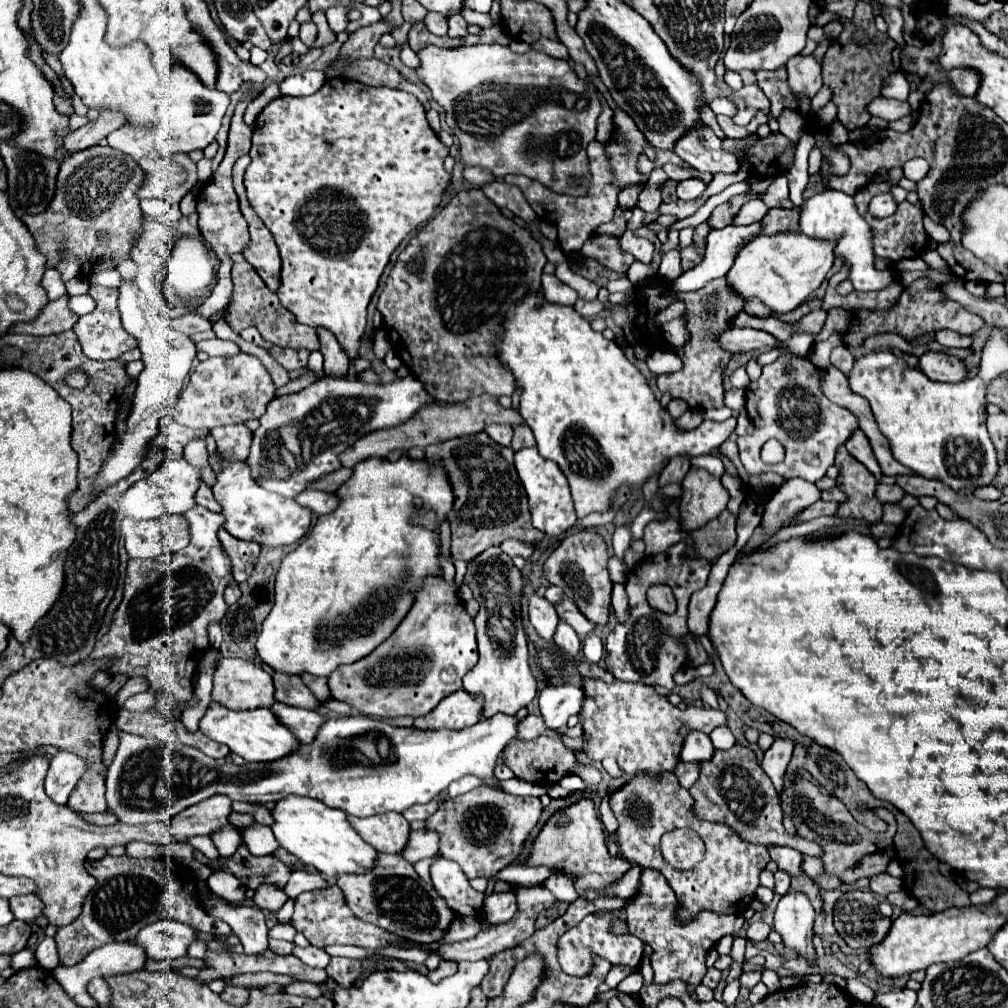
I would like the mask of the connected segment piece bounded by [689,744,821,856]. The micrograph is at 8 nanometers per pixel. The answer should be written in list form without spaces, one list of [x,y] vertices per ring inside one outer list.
[[[735,744],[731,750],[715,750],[715,754],[709,762],[699,762],[699,778],[689,788],[689,794],[695,800],[693,814],[697,814],[697,818],[705,818],[709,822],[725,822],[727,826],[733,826],[733,830],[737,830],[737,834],[741,834],[741,838],[745,838],[745,842],[753,842],[753,844],[761,844],[761,846],[791,846],[807,856],[821,854],[819,844],[803,840],[799,836],[793,838],[783,830],[783,824],[781,824],[783,812],[779,806],[777,790],[773,790],[773,782],[769,782],[765,770],[761,770],[761,766],[757,762],[755,752],[747,746]]]

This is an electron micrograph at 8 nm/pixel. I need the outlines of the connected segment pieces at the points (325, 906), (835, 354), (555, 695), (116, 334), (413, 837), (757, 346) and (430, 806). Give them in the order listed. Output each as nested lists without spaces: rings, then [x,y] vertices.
[[[327,886],[325,890],[313,890],[299,894],[295,900],[295,914],[291,916],[291,926],[297,928],[297,932],[303,932],[305,938],[313,946],[329,946],[329,944],[353,944],[361,948],[385,948],[385,946],[399,946],[399,938],[393,936],[391,932],[377,928],[373,924],[361,922],[359,918],[353,918],[353,912],[347,908],[341,890],[337,886]]]
[[[843,346],[843,348],[833,348],[833,352],[831,352],[831,364],[833,364],[835,368],[839,368],[845,376],[849,376],[849,374],[851,374],[851,368],[853,368],[853,364],[855,364],[855,356],[851,354],[851,350],[849,350],[847,346]]]
[[[573,684],[545,686],[539,694],[541,718],[547,728],[565,726],[571,714],[577,714],[583,704],[583,690]]]
[[[91,286],[89,296],[93,296],[97,306],[91,314],[87,314],[83,320],[79,320],[73,328],[73,332],[77,334],[77,338],[83,346],[85,356],[89,356],[93,360],[109,360],[109,358],[119,358],[123,352],[137,348],[137,340],[131,334],[127,334],[125,328],[121,326],[121,314],[117,308],[119,292],[113,288],[105,288],[105,286]]]
[[[411,830],[409,832],[409,842],[401,856],[415,864],[421,858],[431,858],[439,852],[439,836],[431,830]]]
[[[729,328],[721,334],[717,334],[717,344],[733,356],[743,354],[743,352],[763,350],[763,348],[769,346],[769,348],[781,350],[781,356],[797,358],[797,354],[789,352],[781,340],[773,338],[773,334],[763,332],[763,330],[753,330],[753,328]]]
[[[435,798],[435,800],[431,800],[431,802],[427,802],[427,804],[417,804],[411,806],[411,808],[407,808],[407,810],[403,812],[403,816],[407,818],[408,822],[425,820],[425,818],[429,818],[429,816],[437,810],[437,806],[439,806],[439,800]]]

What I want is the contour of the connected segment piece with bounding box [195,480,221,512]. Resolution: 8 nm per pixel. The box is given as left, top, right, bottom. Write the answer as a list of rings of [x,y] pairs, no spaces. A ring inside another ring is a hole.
[[[201,480],[201,486],[197,488],[197,496],[195,496],[195,502],[209,508],[211,512],[221,512],[221,506],[215,502],[213,494],[211,494],[211,488]]]

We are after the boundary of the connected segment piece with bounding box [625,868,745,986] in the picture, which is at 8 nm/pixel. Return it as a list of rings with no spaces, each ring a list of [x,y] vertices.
[[[641,868],[641,890],[633,898],[627,898],[625,904],[625,922],[629,926],[629,932],[637,938],[641,938],[645,944],[653,948],[651,966],[655,972],[655,982],[665,984],[671,980],[683,980],[687,984],[699,986],[707,966],[705,966],[705,954],[717,944],[719,938],[725,934],[737,934],[737,930],[743,926],[745,918],[741,914],[713,914],[713,912],[701,912],[691,922],[677,922],[675,918],[675,894],[669,888],[665,876],[653,868]]]

